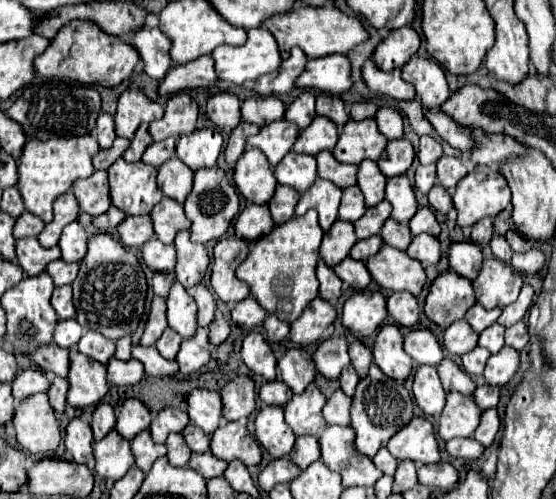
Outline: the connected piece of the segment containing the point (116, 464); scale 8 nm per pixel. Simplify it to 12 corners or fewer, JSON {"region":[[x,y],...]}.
{"region":[[116,430],[94,442],[96,472],[120,480],[134,464]]}

